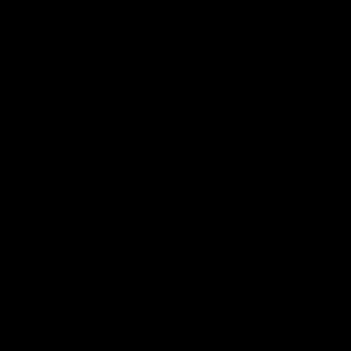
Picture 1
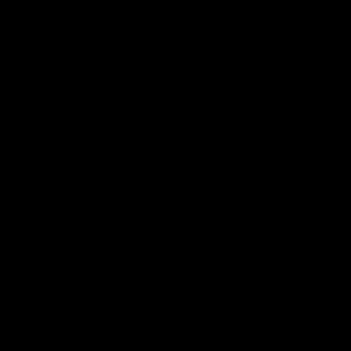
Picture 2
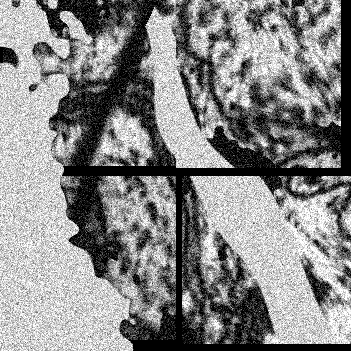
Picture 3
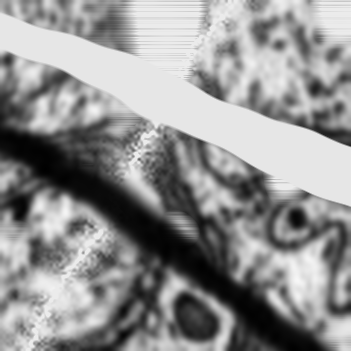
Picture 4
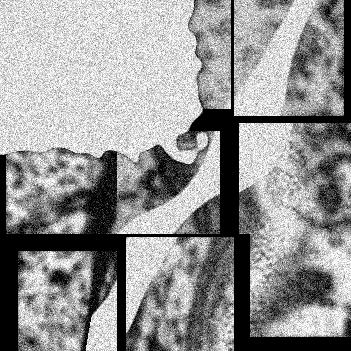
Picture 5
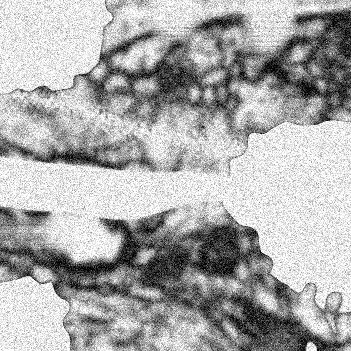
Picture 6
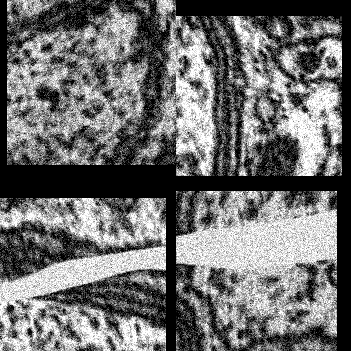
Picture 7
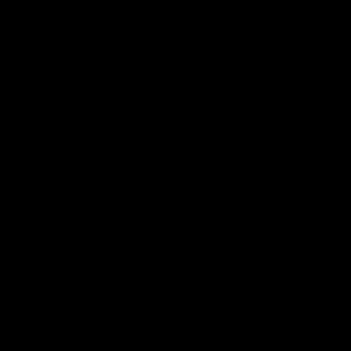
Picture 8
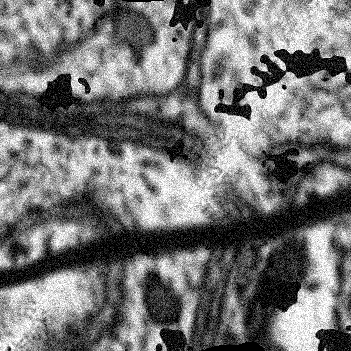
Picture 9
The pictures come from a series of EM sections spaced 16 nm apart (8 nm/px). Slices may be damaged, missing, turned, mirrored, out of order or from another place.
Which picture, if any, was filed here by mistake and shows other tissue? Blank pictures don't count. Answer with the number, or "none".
6

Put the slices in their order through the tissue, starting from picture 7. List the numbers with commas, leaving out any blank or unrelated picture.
7, 5, 9, 4, 3

